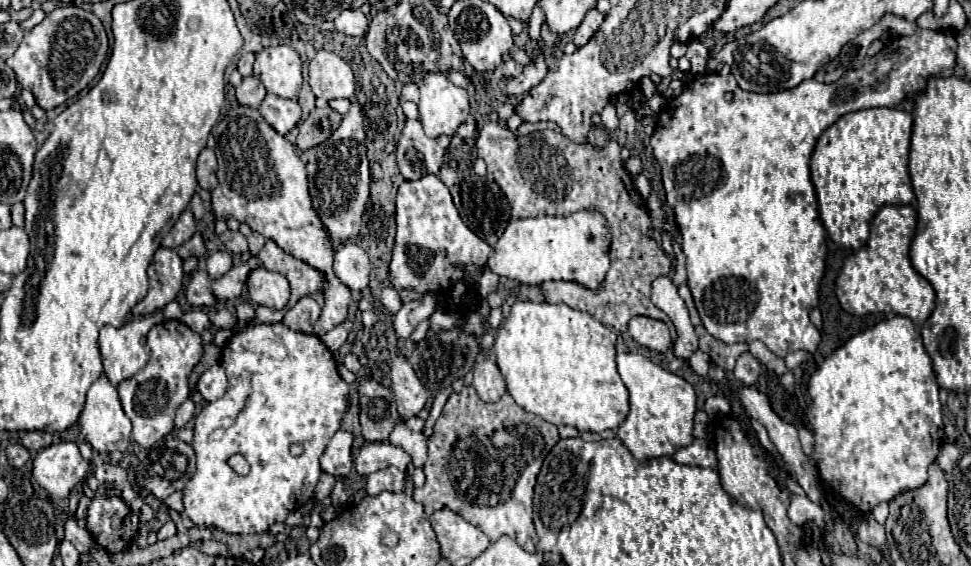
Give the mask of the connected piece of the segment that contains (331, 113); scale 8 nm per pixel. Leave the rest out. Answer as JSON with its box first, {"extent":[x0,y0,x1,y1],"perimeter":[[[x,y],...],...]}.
{"extent":[297,106,342,151],"perimeter":[[[330,106],[315,108],[309,113],[309,117],[299,125],[297,147],[305,151],[305,149],[311,149],[323,143],[339,127],[341,120],[342,116]]]}

